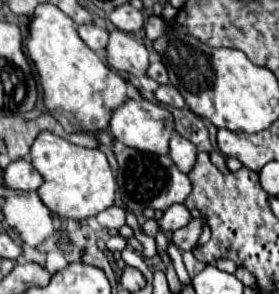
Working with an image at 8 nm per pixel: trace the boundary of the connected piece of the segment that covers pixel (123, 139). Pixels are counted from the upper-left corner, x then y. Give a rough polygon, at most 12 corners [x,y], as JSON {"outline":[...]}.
{"outline":[[128,99],[110,121],[126,147],[166,155],[174,117],[164,105]]}

